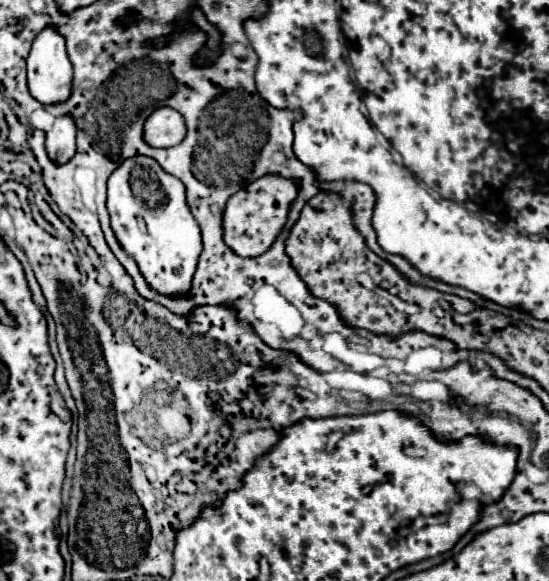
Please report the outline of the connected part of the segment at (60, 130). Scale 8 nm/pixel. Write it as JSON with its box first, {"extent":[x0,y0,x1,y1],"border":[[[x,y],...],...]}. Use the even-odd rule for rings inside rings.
{"extent":[45,115,75,165],"border":[[[69,115],[55,119],[45,141],[47,155],[55,165],[63,165],[75,155],[75,133],[75,121]]]}

